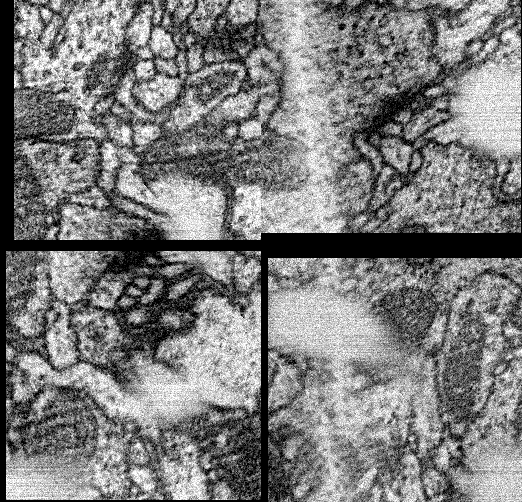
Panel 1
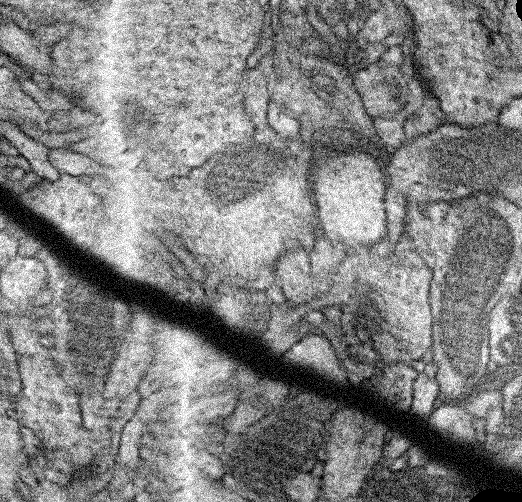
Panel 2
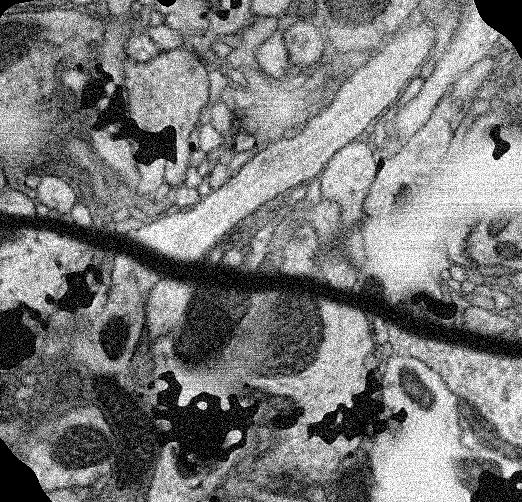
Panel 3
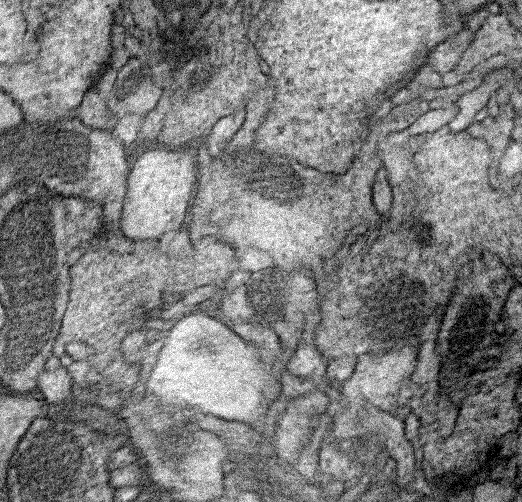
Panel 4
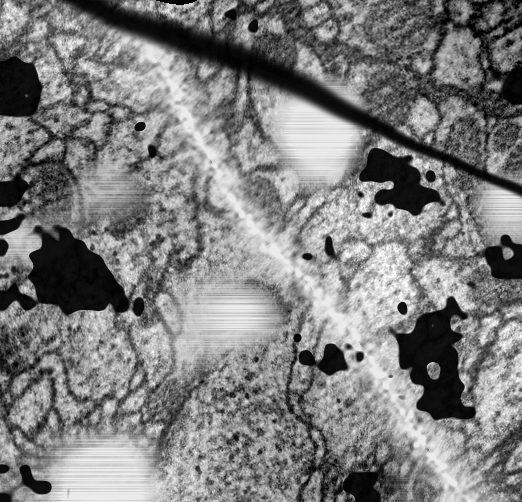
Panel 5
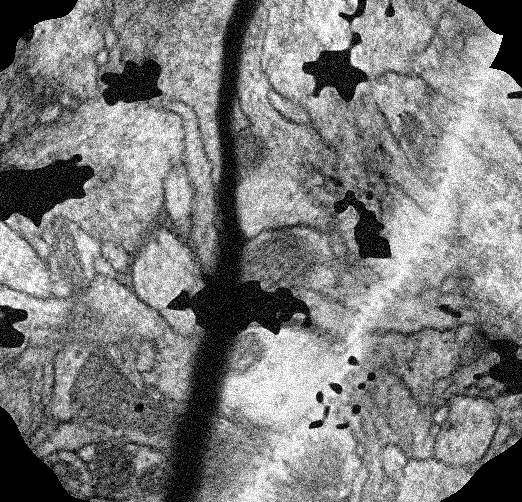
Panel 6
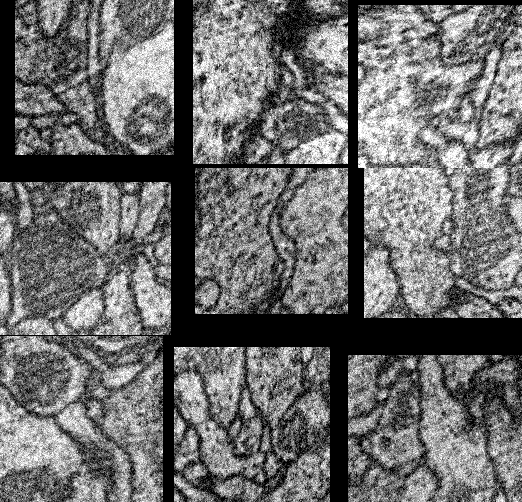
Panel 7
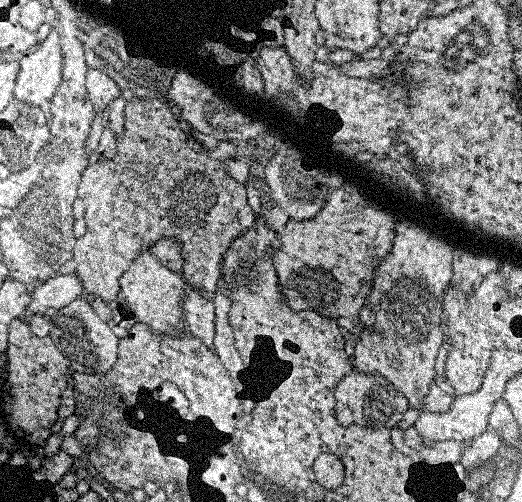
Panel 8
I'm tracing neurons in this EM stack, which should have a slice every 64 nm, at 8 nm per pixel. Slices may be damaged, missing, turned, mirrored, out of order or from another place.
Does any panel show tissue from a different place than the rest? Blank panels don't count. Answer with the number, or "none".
3

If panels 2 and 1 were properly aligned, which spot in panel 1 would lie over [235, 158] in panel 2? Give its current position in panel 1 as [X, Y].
[289, 153]

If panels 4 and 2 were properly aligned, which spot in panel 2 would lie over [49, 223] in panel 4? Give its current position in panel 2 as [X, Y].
[461, 229]

